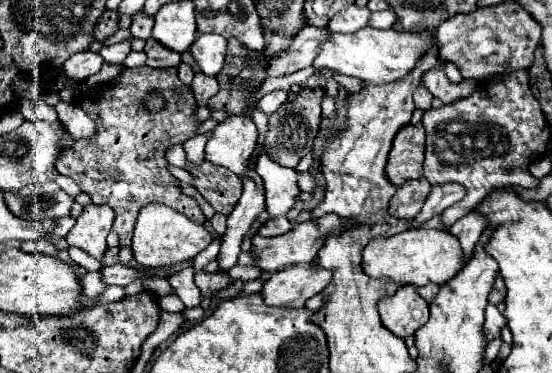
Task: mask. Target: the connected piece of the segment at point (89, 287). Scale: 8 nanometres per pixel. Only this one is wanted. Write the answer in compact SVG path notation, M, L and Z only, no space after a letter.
M94 271L87 273L83 278L80 279L83 294L88 299L96 299L102 291L106 289L106 285L102 283L102 275L100 271Z

